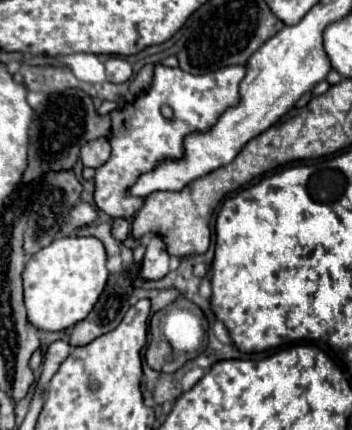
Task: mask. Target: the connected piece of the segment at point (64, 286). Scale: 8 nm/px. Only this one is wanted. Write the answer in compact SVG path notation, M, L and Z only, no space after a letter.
M63 236L35 252L23 270L27 320L39 330L59 332L87 318L107 284L105 260L105 248L93 236Z

